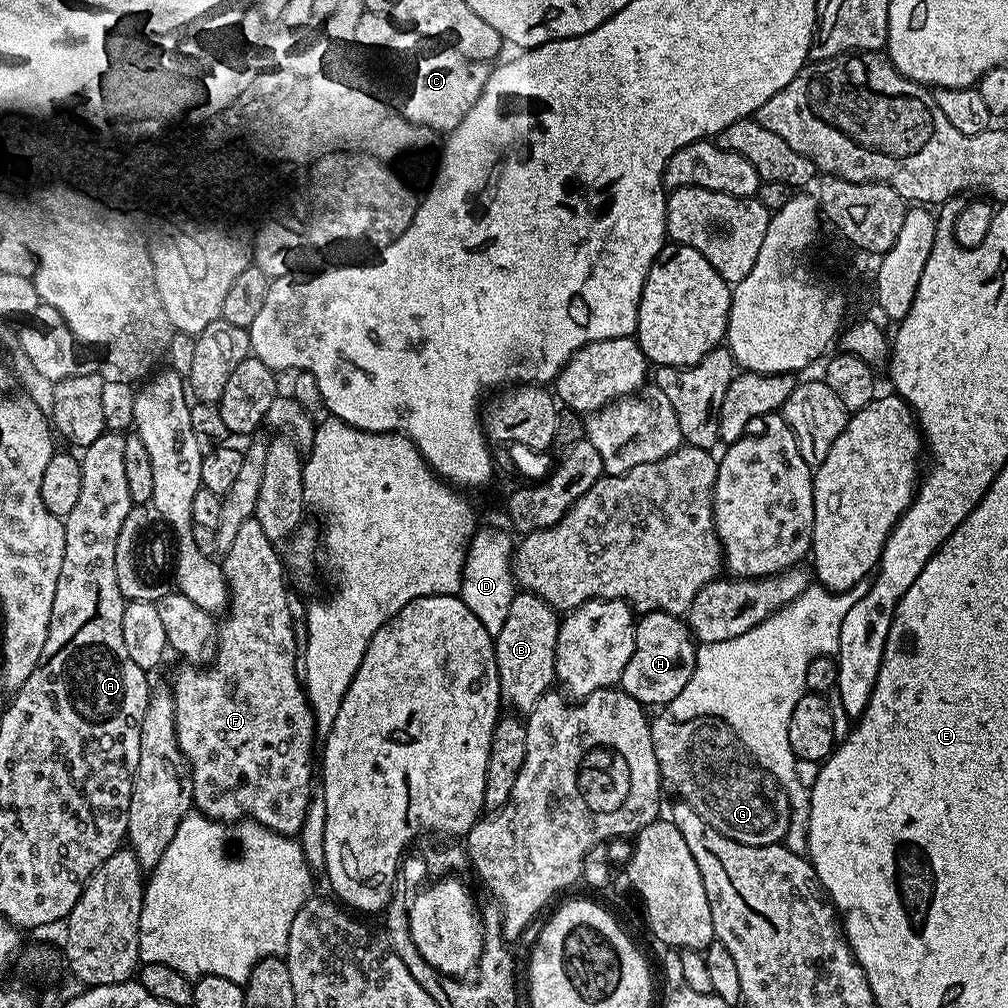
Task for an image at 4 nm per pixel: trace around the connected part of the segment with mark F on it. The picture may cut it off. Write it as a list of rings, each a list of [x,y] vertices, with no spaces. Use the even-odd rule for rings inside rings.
[[[256,519],[242,522],[238,534],[230,546],[230,550],[223,557],[224,583],[228,585],[228,606],[226,615],[219,621],[216,633],[216,656],[207,666],[184,666],[181,672],[170,681],[172,697],[174,698],[174,718],[176,719],[176,741],[182,754],[188,760],[188,767],[192,778],[192,803],[195,811],[211,820],[235,822],[242,819],[253,820],[276,832],[279,836],[295,837],[299,833],[302,822],[306,818],[308,802],[314,795],[312,789],[312,747],[317,747],[318,733],[316,719],[312,707],[308,704],[308,693],[304,691],[301,673],[298,671],[298,628],[292,625],[292,608],[288,605],[288,588],[284,585],[286,564],[276,553],[277,545],[262,531]]]

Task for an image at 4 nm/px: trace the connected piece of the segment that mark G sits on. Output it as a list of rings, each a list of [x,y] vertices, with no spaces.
[[[667,714],[651,721],[654,754],[660,767],[660,778],[677,792],[681,801],[687,802],[710,826],[714,826],[726,838],[742,842],[746,846],[770,846],[783,841],[790,826],[790,802],[768,772],[763,772],[756,761],[741,746],[732,727],[724,720],[713,720],[711,716],[699,716],[693,720],[673,720]]]

